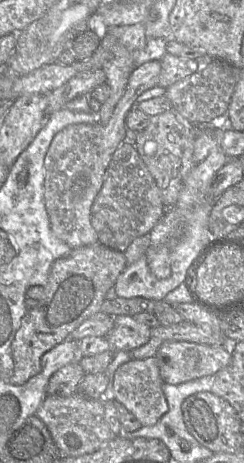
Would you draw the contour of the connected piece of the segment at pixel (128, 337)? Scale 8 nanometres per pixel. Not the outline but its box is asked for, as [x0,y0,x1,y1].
[105,316,151,351]

